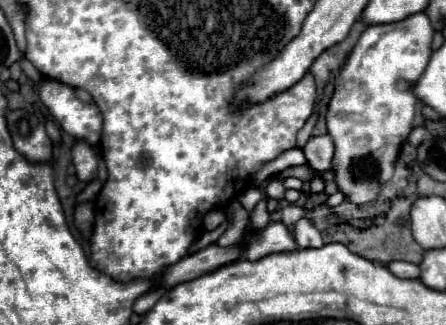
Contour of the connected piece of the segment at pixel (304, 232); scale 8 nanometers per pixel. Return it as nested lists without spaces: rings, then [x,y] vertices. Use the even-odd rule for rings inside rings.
[[[306,217],[296,223],[294,239],[296,239],[298,247],[302,247],[302,249],[314,249],[314,247],[322,247],[324,245],[324,241],[320,237],[320,231]]]

